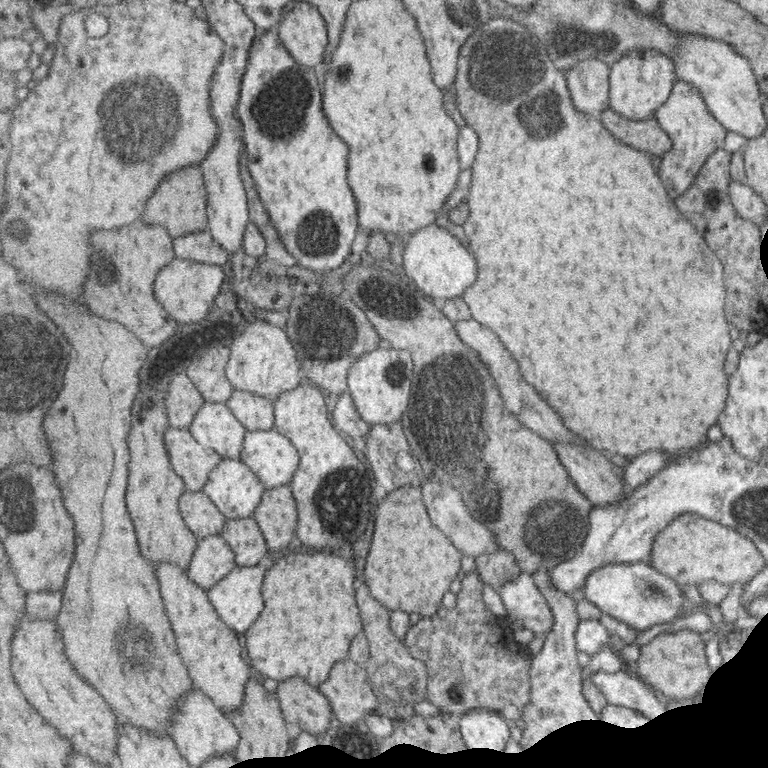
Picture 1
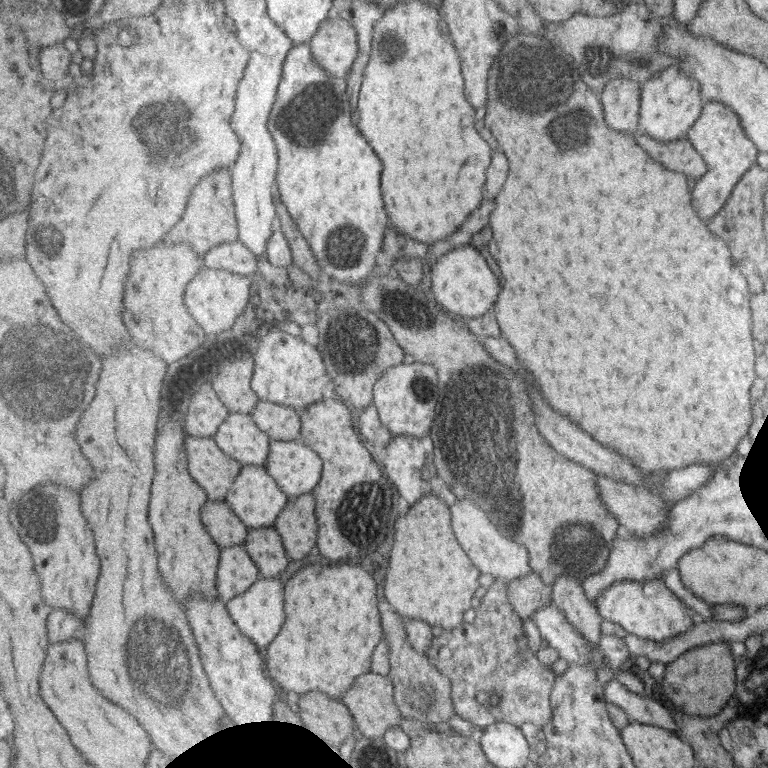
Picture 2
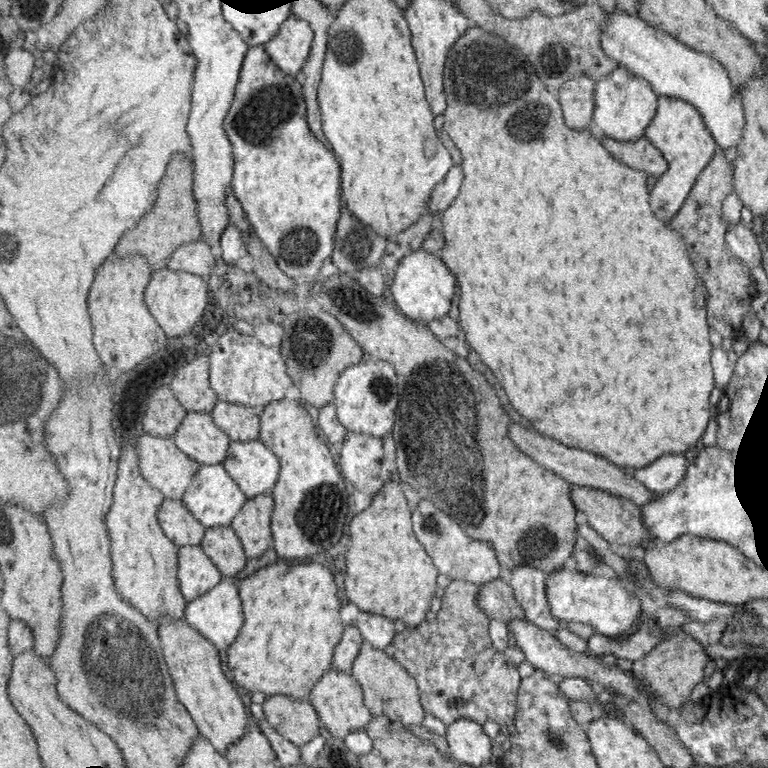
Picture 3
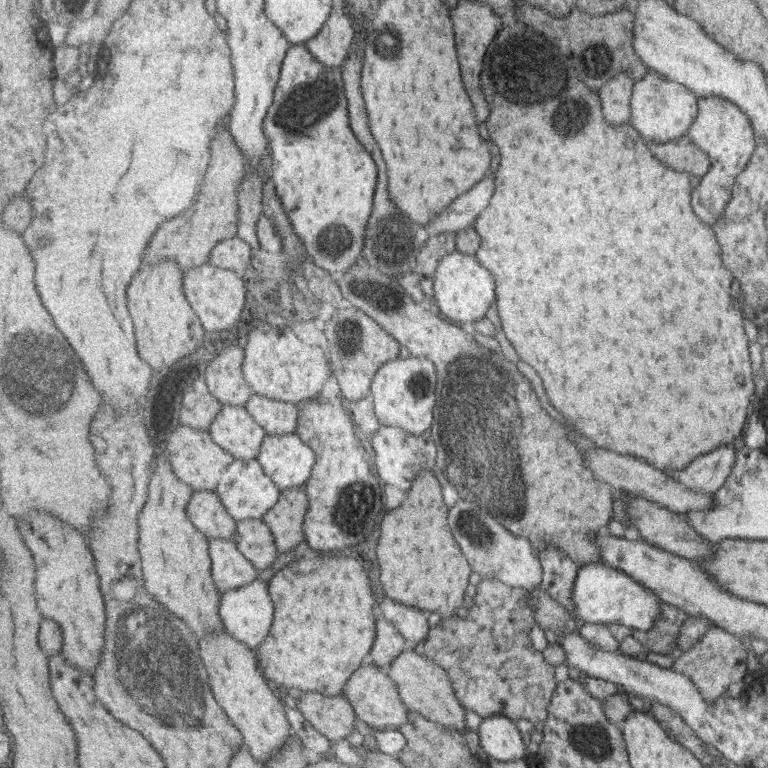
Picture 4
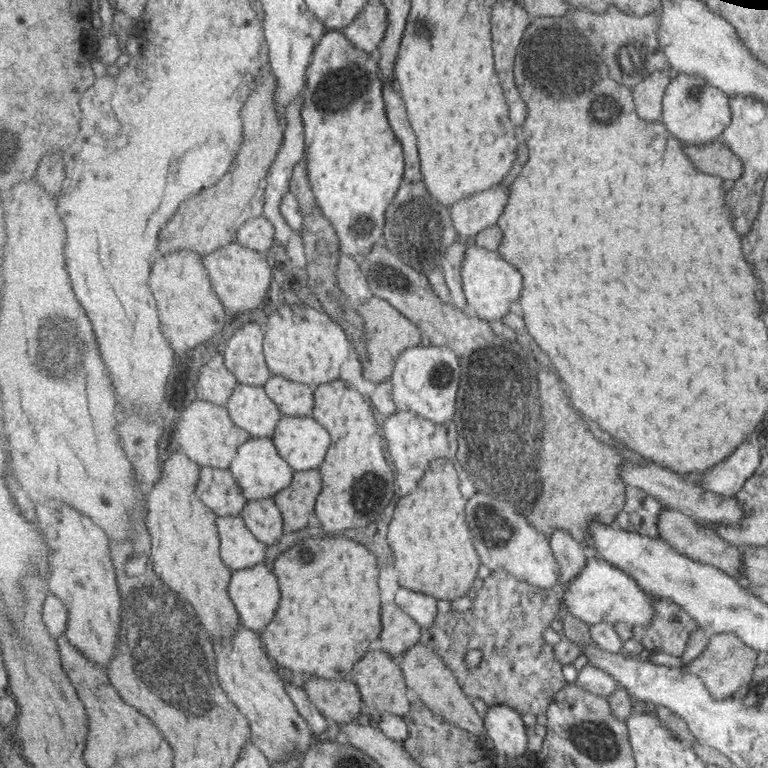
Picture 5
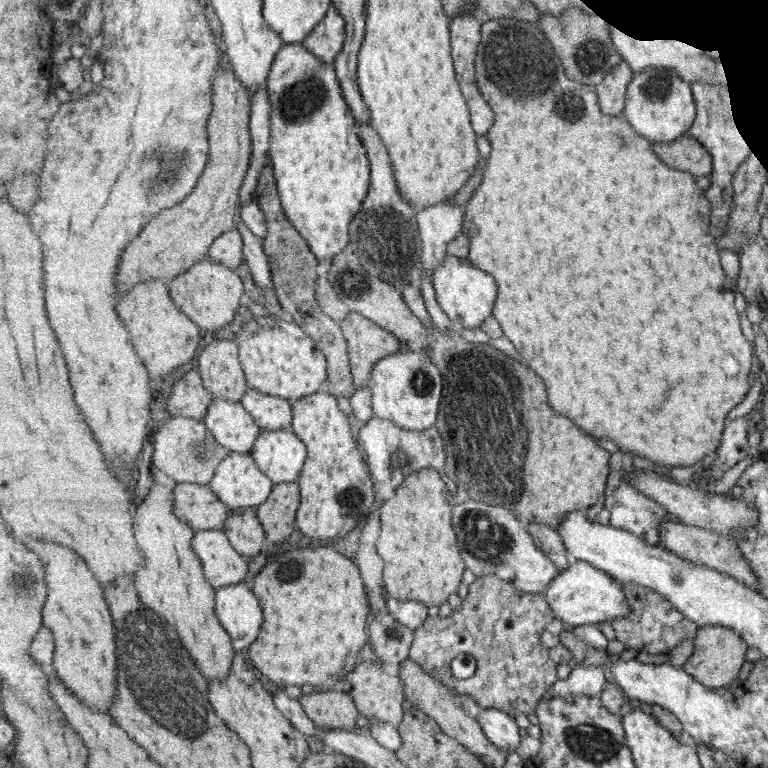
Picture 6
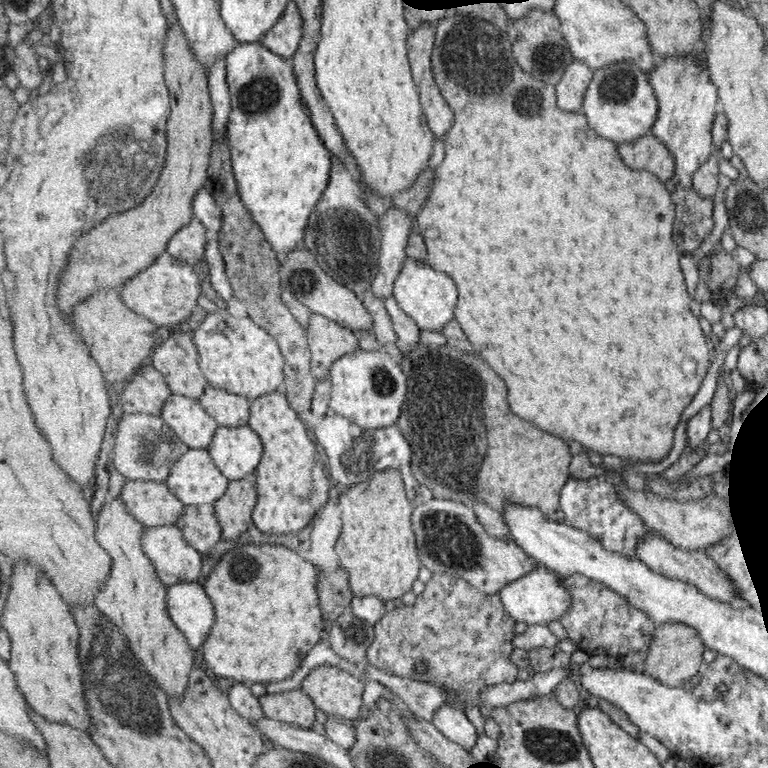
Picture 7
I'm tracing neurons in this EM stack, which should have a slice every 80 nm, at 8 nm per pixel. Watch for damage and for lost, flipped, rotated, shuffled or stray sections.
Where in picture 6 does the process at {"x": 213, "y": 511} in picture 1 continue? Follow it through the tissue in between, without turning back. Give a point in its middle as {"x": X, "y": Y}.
{"x": 196, "y": 504}

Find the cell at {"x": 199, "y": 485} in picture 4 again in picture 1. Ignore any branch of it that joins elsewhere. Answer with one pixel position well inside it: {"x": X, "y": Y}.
{"x": 195, "y": 462}

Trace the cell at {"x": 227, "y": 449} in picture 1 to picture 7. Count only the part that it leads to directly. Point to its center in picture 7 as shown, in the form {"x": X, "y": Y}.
{"x": 186, "y": 417}

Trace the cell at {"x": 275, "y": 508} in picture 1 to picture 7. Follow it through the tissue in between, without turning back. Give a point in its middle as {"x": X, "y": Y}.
{"x": 235, "y": 512}

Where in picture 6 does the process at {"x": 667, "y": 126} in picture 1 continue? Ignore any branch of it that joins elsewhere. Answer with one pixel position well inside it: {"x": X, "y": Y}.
{"x": 726, "y": 115}

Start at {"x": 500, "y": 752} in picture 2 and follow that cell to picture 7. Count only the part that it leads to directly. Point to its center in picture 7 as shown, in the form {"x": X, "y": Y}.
{"x": 451, "y": 721}

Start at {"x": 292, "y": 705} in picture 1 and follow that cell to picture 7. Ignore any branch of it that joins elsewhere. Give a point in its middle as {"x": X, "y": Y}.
{"x": 294, "y": 707}

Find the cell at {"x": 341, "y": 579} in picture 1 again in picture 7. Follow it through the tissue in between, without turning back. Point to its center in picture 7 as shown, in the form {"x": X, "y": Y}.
{"x": 269, "y": 615}

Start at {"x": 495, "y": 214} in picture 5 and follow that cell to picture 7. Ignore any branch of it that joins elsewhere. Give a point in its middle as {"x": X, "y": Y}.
{"x": 397, "y": 226}

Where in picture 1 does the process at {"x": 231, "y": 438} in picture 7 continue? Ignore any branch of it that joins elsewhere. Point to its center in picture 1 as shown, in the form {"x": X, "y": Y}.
{"x": 270, "y": 455}

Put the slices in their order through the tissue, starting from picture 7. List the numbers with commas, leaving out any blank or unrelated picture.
7, 6, 5, 4, 3, 2, 1

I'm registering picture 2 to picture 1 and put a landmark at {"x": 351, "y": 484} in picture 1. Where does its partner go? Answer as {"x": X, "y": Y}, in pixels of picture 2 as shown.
{"x": 377, "y": 499}

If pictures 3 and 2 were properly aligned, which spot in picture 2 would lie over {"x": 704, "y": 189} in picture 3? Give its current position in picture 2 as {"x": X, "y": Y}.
{"x": 745, "y": 191}

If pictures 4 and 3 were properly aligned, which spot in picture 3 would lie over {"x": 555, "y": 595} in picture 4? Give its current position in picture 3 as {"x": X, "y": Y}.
{"x": 519, "y": 595}

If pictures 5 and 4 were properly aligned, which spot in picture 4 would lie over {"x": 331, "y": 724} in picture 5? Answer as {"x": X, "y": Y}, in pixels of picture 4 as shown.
{"x": 326, "y": 738}

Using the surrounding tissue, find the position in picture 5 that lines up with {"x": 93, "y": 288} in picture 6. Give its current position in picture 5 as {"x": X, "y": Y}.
{"x": 120, "y": 264}

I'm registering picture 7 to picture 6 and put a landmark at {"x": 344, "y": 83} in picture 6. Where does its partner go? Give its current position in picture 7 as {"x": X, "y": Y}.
{"x": 304, "y": 83}

